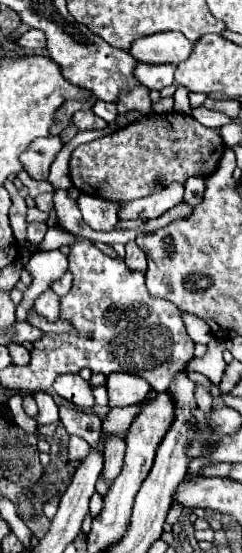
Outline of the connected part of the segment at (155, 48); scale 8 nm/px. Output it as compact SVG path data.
M159 32L147 38L137 38L129 54L145 64L179 64L189 58L193 44L179 32Z

